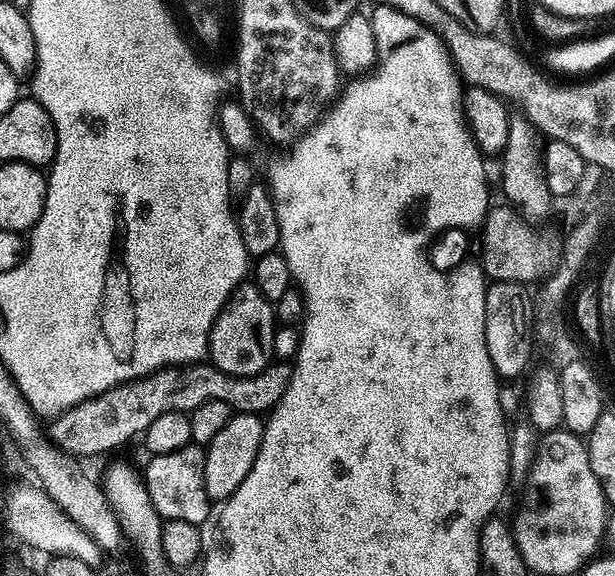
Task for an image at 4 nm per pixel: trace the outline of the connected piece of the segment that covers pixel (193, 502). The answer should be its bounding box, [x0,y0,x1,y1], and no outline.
[145,444,213,527]

